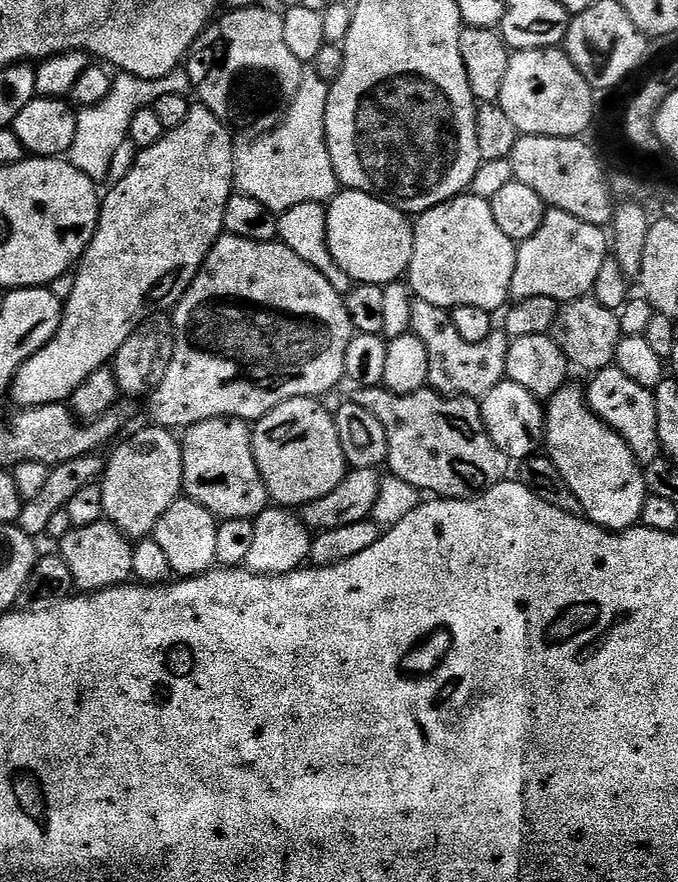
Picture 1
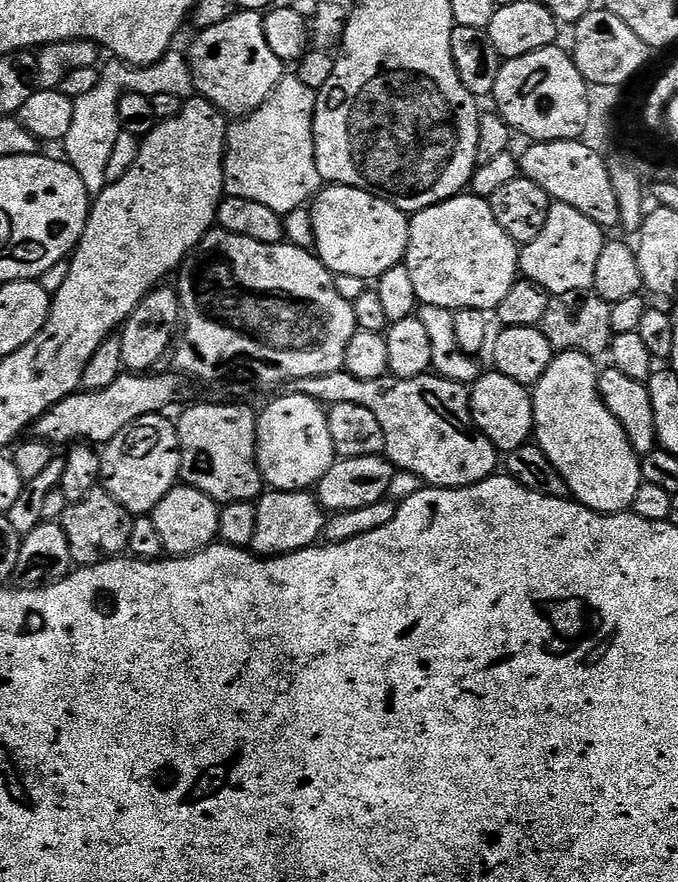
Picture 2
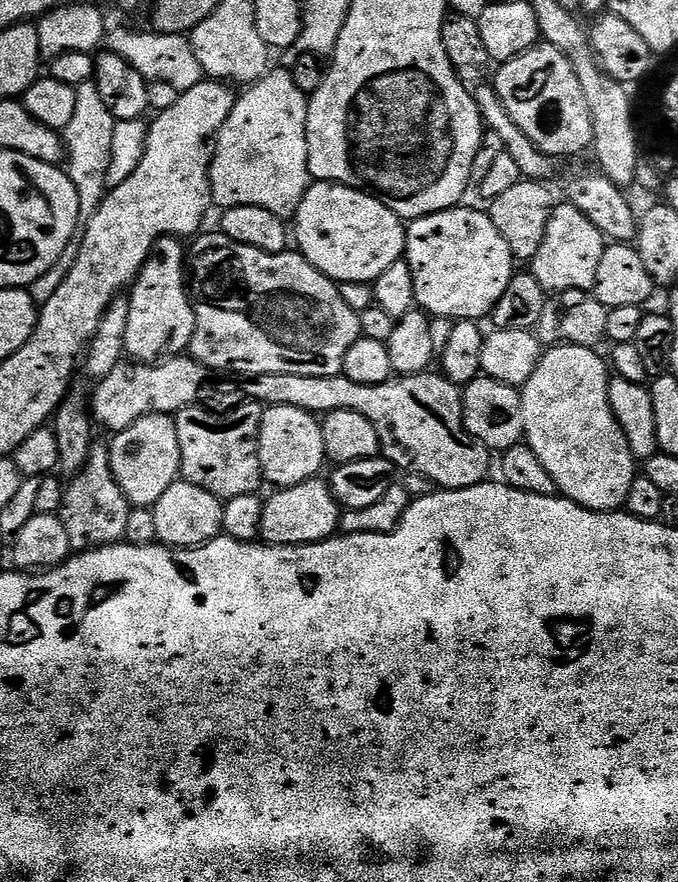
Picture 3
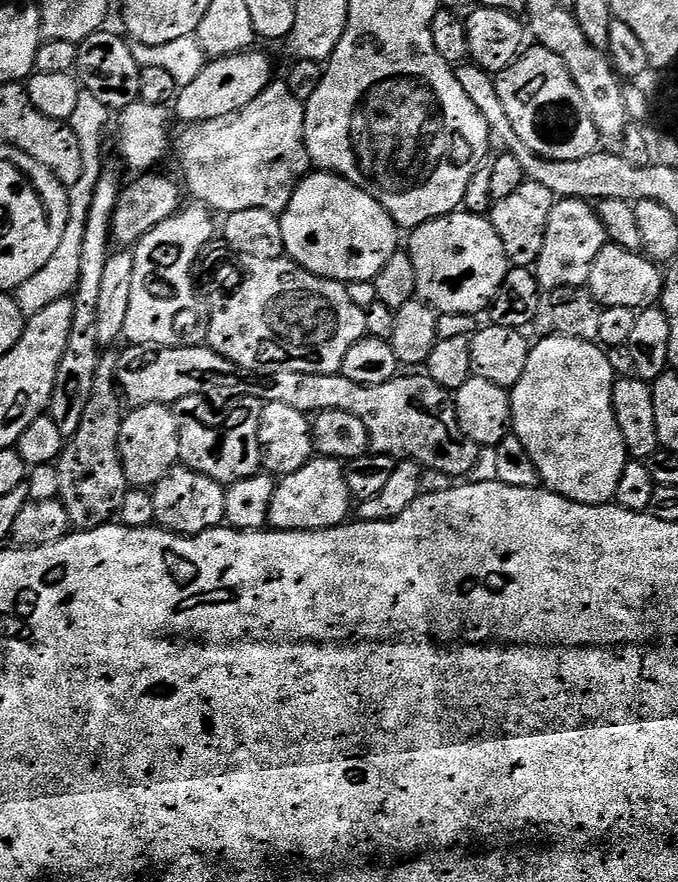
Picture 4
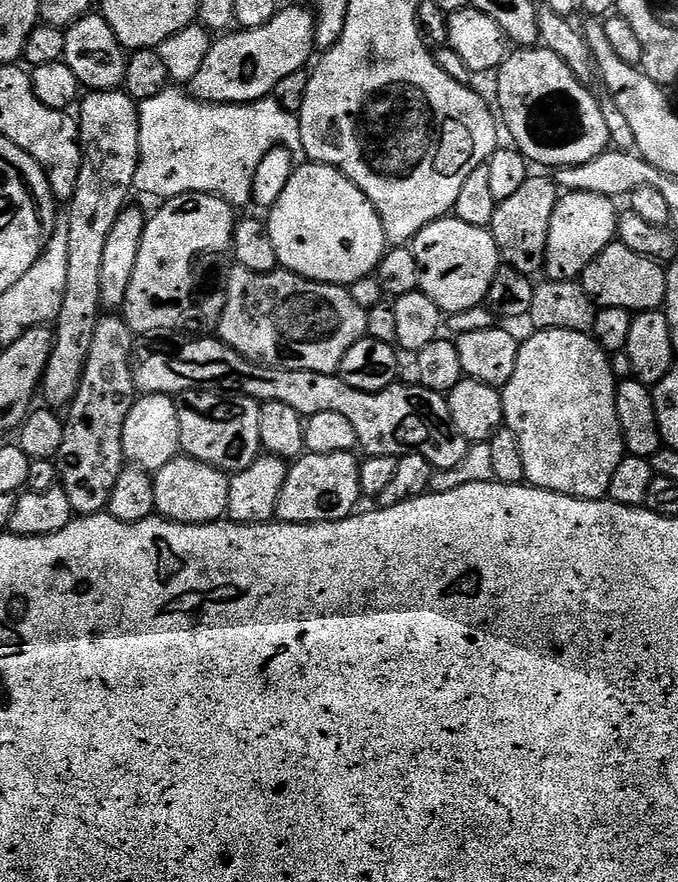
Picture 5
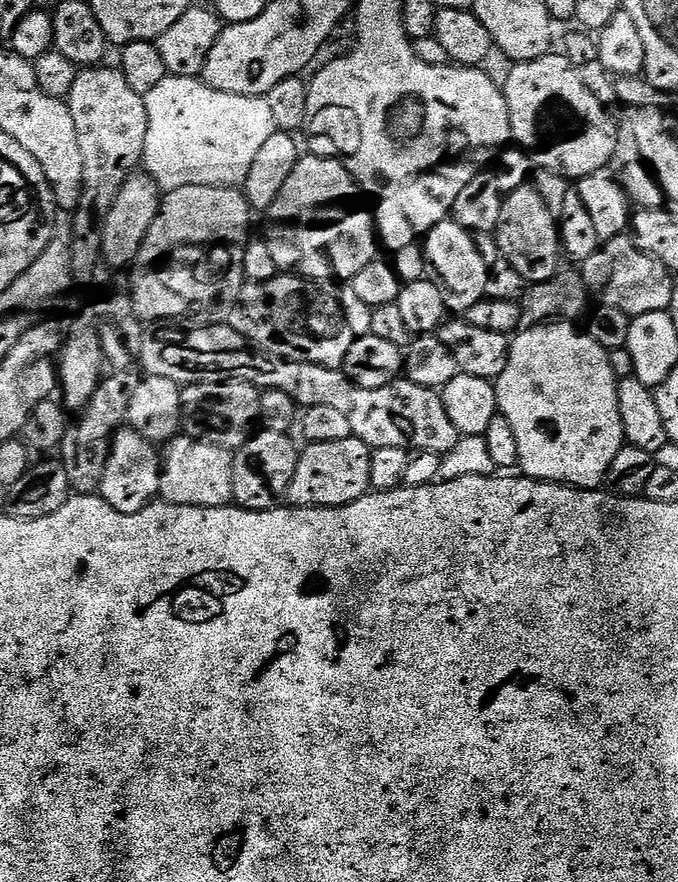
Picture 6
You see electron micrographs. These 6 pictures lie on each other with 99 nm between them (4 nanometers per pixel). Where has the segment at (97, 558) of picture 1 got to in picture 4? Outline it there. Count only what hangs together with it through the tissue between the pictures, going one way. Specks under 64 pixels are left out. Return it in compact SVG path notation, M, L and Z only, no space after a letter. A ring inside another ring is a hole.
M101 355L94 388L90 400L86 402L82 422L78 422L78 430L67 437L56 464L60 475L59 503L64 506L66 520L80 530L94 528L98 522L115 517L124 505L130 487L120 457L120 431L126 407L124 408L125 401L116 379L116 361L115 355Z

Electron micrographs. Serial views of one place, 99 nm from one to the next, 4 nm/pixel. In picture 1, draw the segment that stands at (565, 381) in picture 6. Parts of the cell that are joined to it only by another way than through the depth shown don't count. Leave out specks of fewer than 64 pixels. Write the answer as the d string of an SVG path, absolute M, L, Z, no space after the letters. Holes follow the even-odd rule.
M565 383L546 401L543 442L546 455L554 462L558 474L566 478L566 486L574 490L574 498L582 502L587 519L609 532L635 528L640 524L642 506L649 496L644 469L622 437L588 409L585 389L572 383Z

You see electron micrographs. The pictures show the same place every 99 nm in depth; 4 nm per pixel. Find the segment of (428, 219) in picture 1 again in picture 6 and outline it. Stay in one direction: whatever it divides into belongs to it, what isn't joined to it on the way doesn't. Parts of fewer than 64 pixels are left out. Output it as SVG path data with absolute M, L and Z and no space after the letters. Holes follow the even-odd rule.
M451 218L433 226L427 236L423 237L425 265L444 289L444 306L449 313L467 314L470 306L485 299L486 274L490 260L489 257L484 257L484 252L476 240L479 239L473 233L467 232Z

